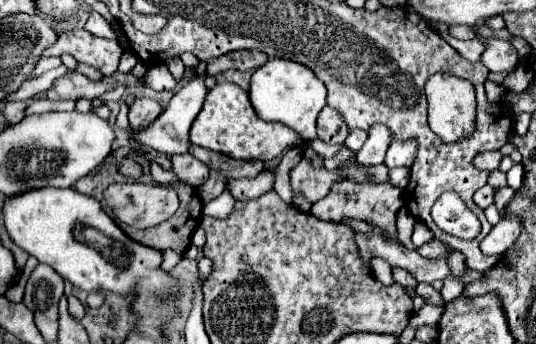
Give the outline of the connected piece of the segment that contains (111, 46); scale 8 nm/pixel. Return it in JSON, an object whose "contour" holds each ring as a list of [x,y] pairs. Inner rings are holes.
{"contour":[[[72,29],[58,37],[56,45],[46,49],[42,57],[62,57],[64,53],[72,55],[78,63],[86,63],[98,69],[104,75],[118,71],[118,61],[124,49],[116,39],[94,37],[86,29]]]}

